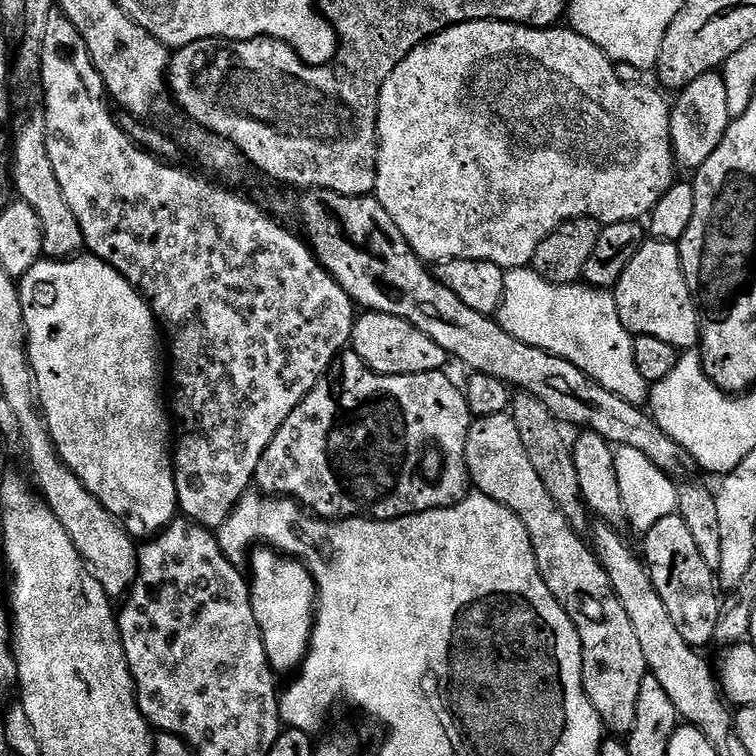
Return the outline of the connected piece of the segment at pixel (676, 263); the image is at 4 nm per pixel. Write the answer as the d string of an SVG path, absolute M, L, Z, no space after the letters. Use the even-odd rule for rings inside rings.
M649 239L636 251L634 258L630 258L630 266L622 270L622 278L618 278L614 289L618 318L622 326L632 333L633 337L649 336L659 338L662 342L670 342L678 350L692 350L700 342L700 312L696 309L694 298L690 294L690 286L684 277L680 250L675 243L667 240Z

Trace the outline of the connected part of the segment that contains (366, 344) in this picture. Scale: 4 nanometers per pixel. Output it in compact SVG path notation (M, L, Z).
M367 310L361 311L355 317L350 348L366 367L383 376L439 372L445 367L443 364L450 360L448 352L442 350L442 346L438 346L434 338L426 338L426 334L422 334L422 330L418 330L410 322L394 314Z

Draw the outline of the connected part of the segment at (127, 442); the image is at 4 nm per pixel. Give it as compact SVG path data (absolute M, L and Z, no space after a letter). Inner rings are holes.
M81 254L71 260L50 260L41 258L36 265L19 277L20 301L24 315L24 329L28 331L28 361L36 383L36 398L42 411L48 433L62 462L80 479L82 486L102 502L109 514L124 527L133 541L143 542L158 532L164 531L178 516L176 503L176 477L174 456L170 451L170 420L166 415L166 400L160 397L160 352L162 356L162 332L156 323L156 316L140 291L118 270L111 268L105 260L91 254Z

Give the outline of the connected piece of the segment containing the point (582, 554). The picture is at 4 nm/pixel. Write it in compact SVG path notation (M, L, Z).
M507 411L490 412L481 417L481 420L480 417L473 419L466 438L466 466L472 479L471 487L494 498L494 502L505 504L524 523L524 529L530 534L538 570L546 586L550 586L550 594L554 594L578 630L578 638L582 642L582 678L586 694L605 729L613 737L627 737L634 726L638 690L642 690L642 678L648 672L648 663L638 643L638 634L634 634L634 625L630 623L626 610L622 610L622 602L618 602L618 594L614 594L614 586L610 586L610 578L595 551L565 518L554 498L550 498L550 490L542 486L542 478L538 478L526 455L526 446L522 446L522 437L518 435L518 426L514 426L514 418Z

